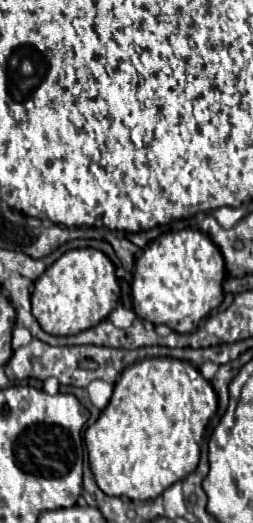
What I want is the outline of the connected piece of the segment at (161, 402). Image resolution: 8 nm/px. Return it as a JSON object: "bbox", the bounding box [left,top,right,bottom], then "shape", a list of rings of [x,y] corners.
{"bbox":[85,357,215,501],"shape":[[[147,357],[127,367],[115,383],[109,405],[101,411],[101,417],[85,431],[89,463],[93,475],[97,473],[95,481],[99,489],[111,497],[147,501],[159,497],[173,483],[183,481],[189,473],[195,471],[199,463],[199,443],[215,411],[215,389],[207,379],[201,377],[201,373],[191,363],[173,357]]]}

